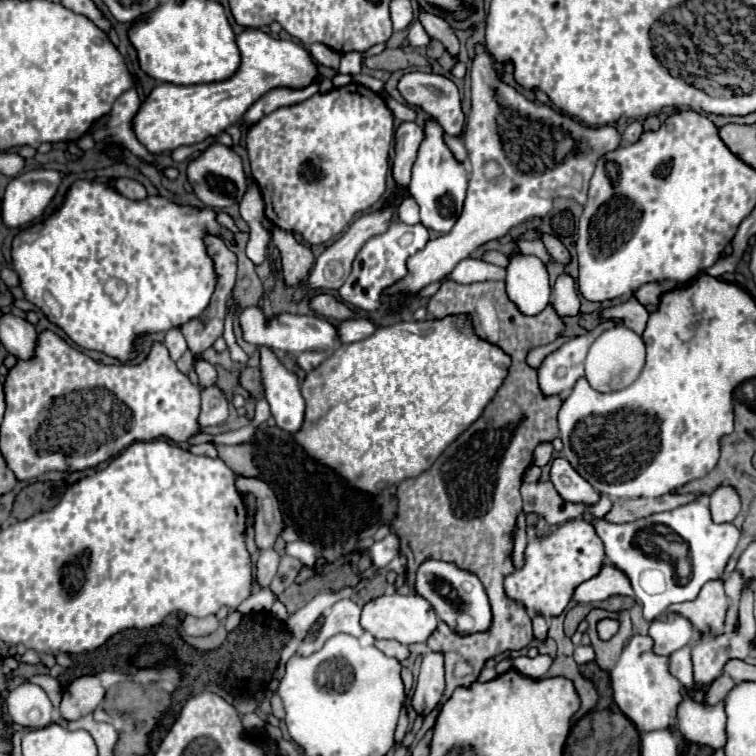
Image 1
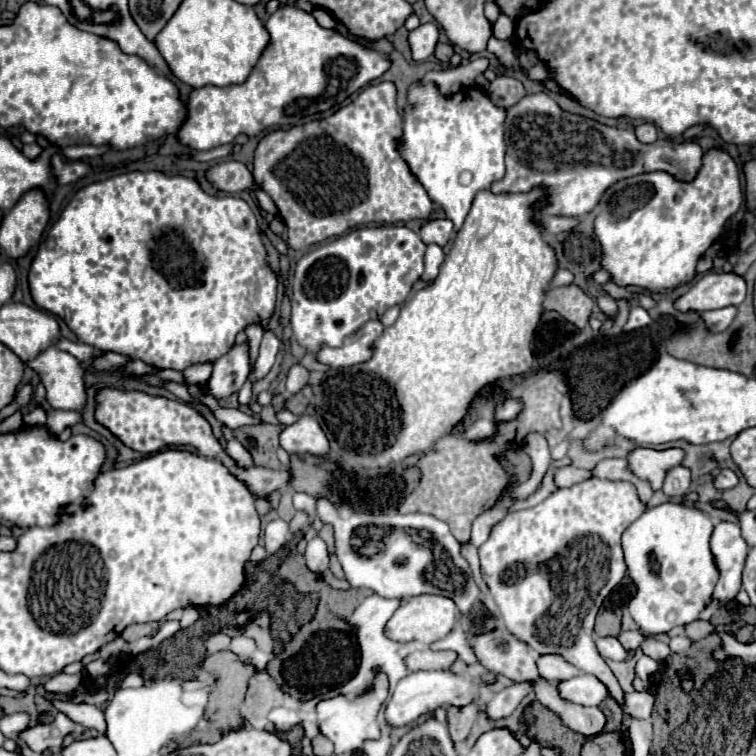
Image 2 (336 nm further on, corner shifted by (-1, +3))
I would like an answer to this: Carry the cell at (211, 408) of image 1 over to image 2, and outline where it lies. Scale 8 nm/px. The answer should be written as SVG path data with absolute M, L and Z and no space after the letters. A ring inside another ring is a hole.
M267 331L263 335L263 341L261 341L261 349L259 349L259 357L257 357L257 363L249 375L249 381L259 381L263 375L267 375L267 371L271 369L273 361L275 361L275 355L277 355L277 349L279 349L279 341L277 337Z

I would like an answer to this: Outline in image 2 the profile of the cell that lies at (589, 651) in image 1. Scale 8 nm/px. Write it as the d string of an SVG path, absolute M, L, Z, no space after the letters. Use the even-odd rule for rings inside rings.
M595 637L595 643L604 658L623 661L629 657L629 653L625 651L625 647L619 643L617 637Z

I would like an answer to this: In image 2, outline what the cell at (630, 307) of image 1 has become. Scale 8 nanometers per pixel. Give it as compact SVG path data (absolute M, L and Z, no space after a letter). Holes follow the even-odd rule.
M705 273L691 289L677 299L679 311L711 311L727 305L739 305L745 299L745 281L735 273Z

